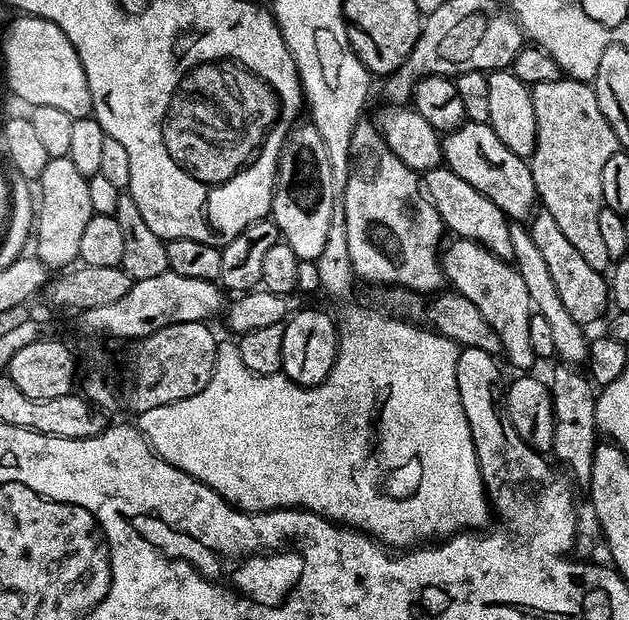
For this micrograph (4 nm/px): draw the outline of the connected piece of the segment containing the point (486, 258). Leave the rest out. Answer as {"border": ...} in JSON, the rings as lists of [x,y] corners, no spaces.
{"border":[[[460,238],[452,243],[452,246],[448,245],[441,254],[444,279],[455,285],[452,286],[454,293],[465,296],[473,300],[473,304],[477,304],[481,316],[485,316],[493,332],[497,332],[505,358],[508,358],[519,372],[530,371],[527,369],[537,362],[533,343],[529,341],[529,320],[533,307],[518,270],[508,259],[493,256],[493,252],[489,252],[479,242]]]}

